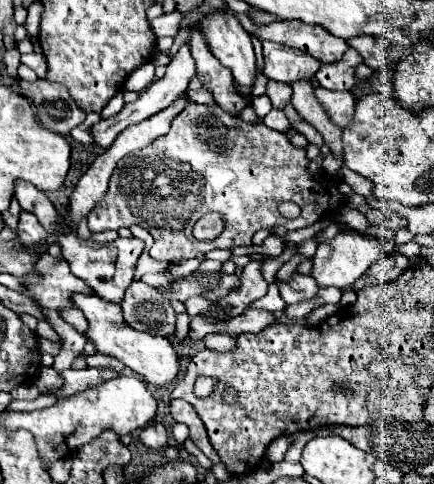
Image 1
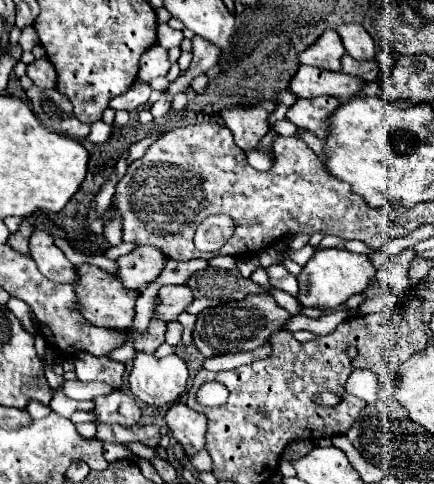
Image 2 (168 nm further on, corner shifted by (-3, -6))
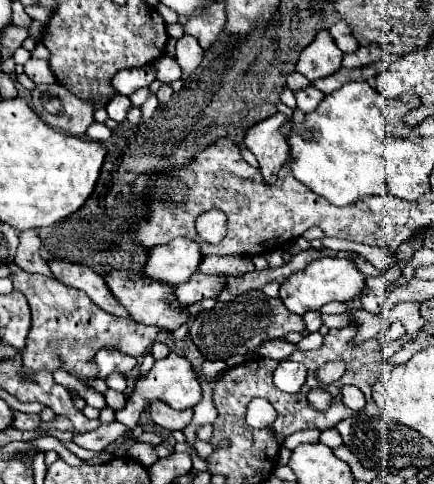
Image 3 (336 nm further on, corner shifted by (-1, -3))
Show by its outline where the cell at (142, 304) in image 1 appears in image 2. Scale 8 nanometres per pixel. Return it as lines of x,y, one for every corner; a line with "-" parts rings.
186,284
164,286
164,288
160,288
160,304
156,306
154,318
172,322
172,320
176,320
178,314
182,314
188,308
188,304
192,304
192,300
194,300
192,290
188,290

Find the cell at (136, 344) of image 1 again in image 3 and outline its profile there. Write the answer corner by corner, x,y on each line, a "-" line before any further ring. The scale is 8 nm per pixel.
170,353
168,357
158,359
158,361
154,363
154,367
152,367
146,375
138,375
136,381
134,381
134,391
132,391
132,395
130,395
130,399
128,399
126,409
122,409
122,413
116,415
118,421
122,421
124,425
130,425
130,427
134,429
134,427
138,425
138,419
140,419
142,409
144,409
146,405
150,405
150,401
156,401
156,399
168,403
168,405
174,407
174,409
194,407
194,405
202,399
202,389
200,389
198,377
196,377
192,365
190,365
184,357
180,357
180,355
176,355
176,353

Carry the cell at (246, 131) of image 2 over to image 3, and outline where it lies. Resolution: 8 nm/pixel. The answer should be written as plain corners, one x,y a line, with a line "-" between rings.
276,113
274,117
268,117
250,127
244,135
244,145
256,155
266,183
276,181
280,167
290,157
290,147
280,133
280,125
286,121
288,119
282,113

